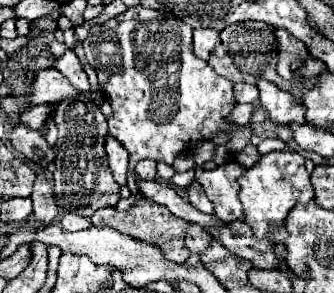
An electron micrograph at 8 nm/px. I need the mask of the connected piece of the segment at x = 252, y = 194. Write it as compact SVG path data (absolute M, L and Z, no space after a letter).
M290 149L270 151L262 155L258 163L252 165L238 179L238 185L240 185L238 197L244 207L244 221L252 227L256 239L268 239L272 243L278 243L288 237L288 233L284 231L284 219L288 211L298 203L312 201L314 195L310 175L304 167L304 157Z

